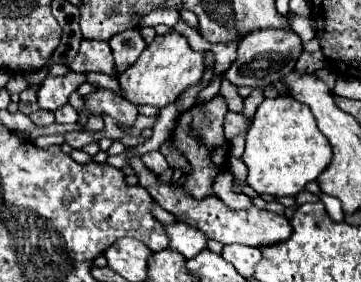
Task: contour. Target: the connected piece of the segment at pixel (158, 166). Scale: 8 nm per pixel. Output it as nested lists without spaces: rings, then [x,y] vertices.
[[[160,151],[144,153],[144,155],[142,155],[142,161],[144,161],[144,165],[146,165],[150,171],[154,171],[156,175],[164,173],[164,171],[170,167],[170,165],[168,165],[168,161],[164,159],[164,155],[162,155]]]

